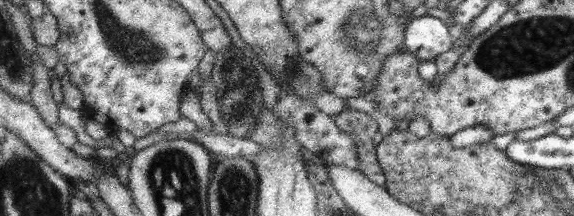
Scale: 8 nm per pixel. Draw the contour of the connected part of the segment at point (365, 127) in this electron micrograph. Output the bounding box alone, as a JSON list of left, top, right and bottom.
[331,107,378,153]

